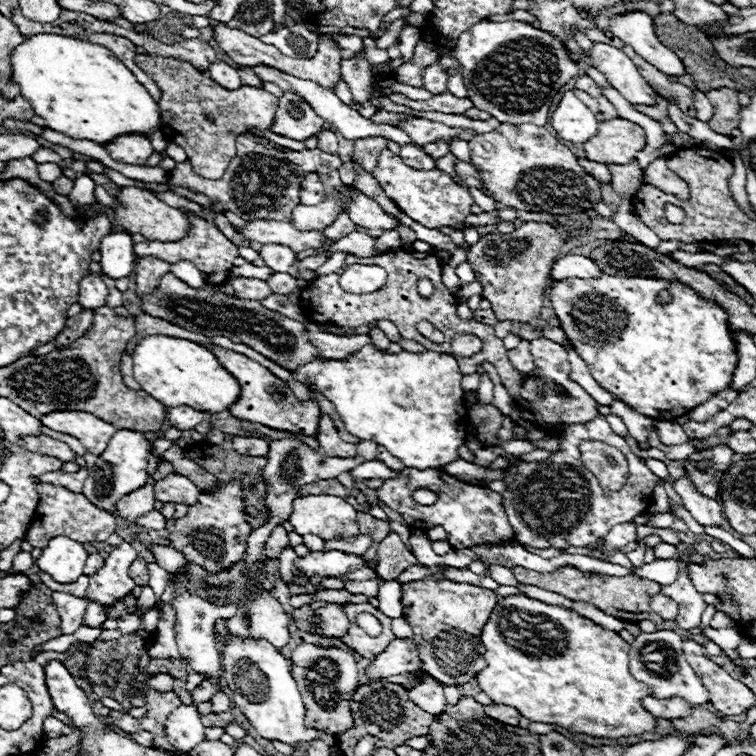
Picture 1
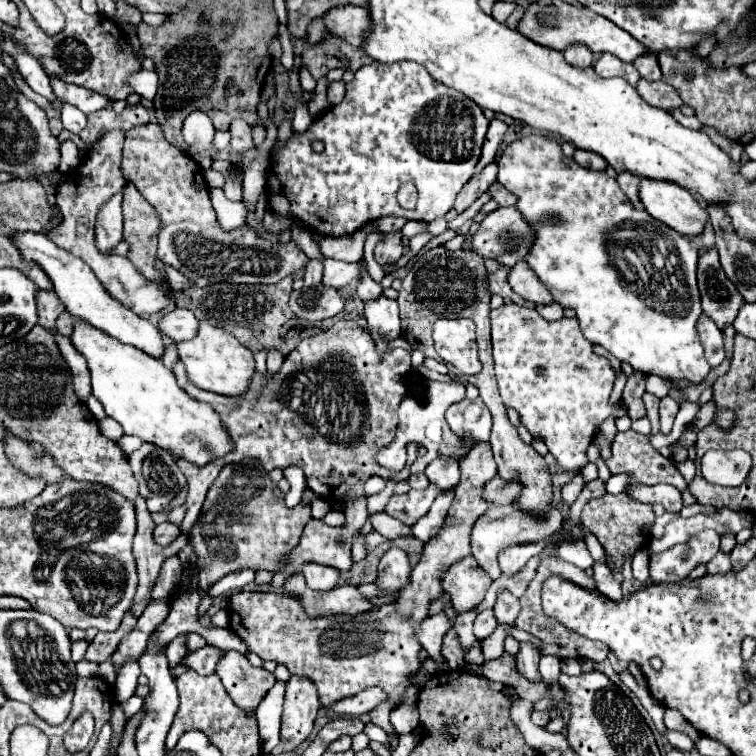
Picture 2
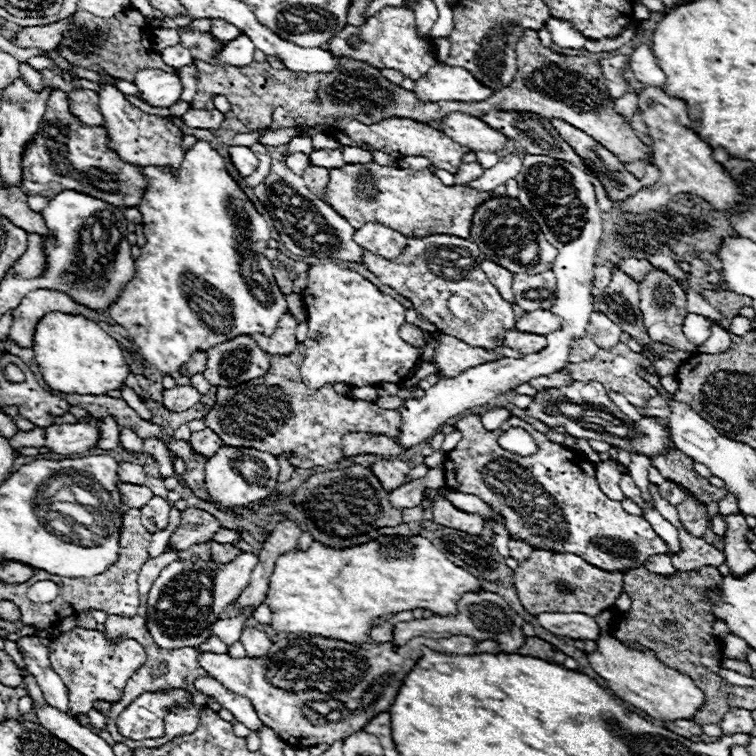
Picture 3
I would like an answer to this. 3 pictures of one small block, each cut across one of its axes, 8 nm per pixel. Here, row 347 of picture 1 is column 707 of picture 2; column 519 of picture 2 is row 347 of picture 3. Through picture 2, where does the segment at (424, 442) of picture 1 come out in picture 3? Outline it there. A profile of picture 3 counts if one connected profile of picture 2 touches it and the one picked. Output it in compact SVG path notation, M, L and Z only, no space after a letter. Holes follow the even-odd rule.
M198 140L184 152L182 166L176 172L170 172L168 166L136 168L148 182L142 202L138 204L146 244L136 260L134 282L130 282L114 302L110 318L130 332L142 356L164 374L178 370L196 350L206 352L210 346L222 344L238 334L260 332L270 336L280 316L288 310L286 296L274 280L272 264L264 256L270 240L270 226L264 216L256 212L238 182L228 174L220 152L214 150L210 142Z

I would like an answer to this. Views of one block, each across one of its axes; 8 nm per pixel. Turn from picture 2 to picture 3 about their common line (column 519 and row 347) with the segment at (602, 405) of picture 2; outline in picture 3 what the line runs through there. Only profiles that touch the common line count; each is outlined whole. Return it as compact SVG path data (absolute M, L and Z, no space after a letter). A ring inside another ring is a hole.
M332 262L314 264L308 268L308 286L302 290L302 298L308 312L308 338L304 342L306 354L300 372L306 386L316 390L318 386L324 386L328 382L330 384L344 382L350 388L378 386L380 382L400 384L400 380L416 366L420 358L418 350L398 336L398 328L406 322L404 318L406 308L392 296L380 292L378 286L374 286L360 274L348 268L340 268Z

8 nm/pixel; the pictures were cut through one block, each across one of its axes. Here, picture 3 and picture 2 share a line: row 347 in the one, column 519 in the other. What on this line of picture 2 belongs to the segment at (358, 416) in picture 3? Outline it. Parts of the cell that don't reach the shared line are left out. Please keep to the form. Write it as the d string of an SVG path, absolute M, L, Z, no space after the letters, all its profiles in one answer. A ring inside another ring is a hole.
M502 266L496 274L488 274L490 292L492 292L492 294L498 294L498 296L502 296L502 298L512 298L512 302L516 302L516 304L526 304L518 294L512 292L512 288L508 286L506 276L508 276L508 268L504 268L504 266Z

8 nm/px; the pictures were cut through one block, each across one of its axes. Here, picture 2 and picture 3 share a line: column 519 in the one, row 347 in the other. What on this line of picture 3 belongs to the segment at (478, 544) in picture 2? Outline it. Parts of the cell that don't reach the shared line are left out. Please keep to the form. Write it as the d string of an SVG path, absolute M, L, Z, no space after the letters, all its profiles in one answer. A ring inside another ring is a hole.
M518 330L506 332L504 346L510 346L512 350L518 350L520 354L532 354L546 346L546 338L540 334L518 334Z

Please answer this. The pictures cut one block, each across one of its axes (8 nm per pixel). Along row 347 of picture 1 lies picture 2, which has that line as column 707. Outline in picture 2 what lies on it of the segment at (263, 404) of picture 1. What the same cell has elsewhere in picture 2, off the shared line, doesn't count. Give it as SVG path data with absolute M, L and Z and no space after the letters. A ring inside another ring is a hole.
M640 178L640 202L652 218L658 218L680 234L698 236L708 222L708 212L676 182Z

